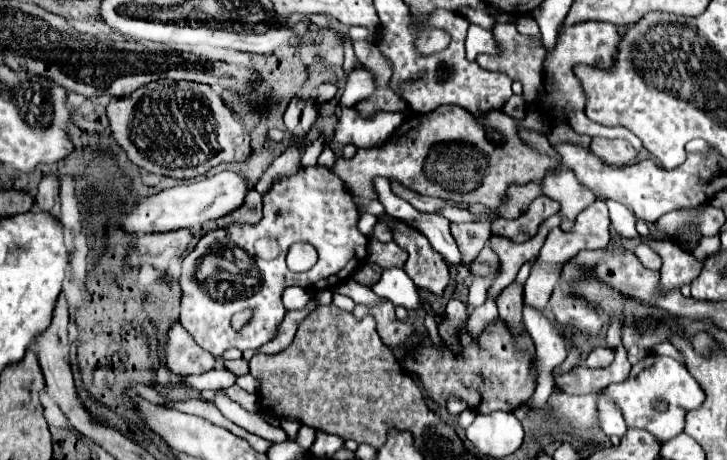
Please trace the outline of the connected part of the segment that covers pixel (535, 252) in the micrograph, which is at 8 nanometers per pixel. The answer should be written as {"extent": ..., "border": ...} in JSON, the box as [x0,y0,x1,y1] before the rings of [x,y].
{"extent":[487,214,561,298],"border":[[[555,214],[553,218],[549,218],[549,220],[545,220],[545,222],[541,224],[541,228],[539,228],[539,232],[533,236],[533,240],[527,240],[527,242],[523,242],[523,244],[515,244],[515,242],[511,242],[511,240],[507,240],[507,238],[491,238],[491,240],[489,240],[491,248],[493,248],[493,250],[499,254],[499,258],[501,258],[501,272],[499,272],[499,276],[493,280],[493,284],[489,286],[487,298],[497,298],[497,296],[501,294],[501,290],[507,288],[507,286],[515,280],[519,268],[521,268],[525,262],[529,262],[531,258],[539,256],[539,250],[541,250],[541,246],[543,246],[543,242],[545,242],[547,234],[549,234],[555,226],[559,226],[559,224],[561,224],[561,214]]]}

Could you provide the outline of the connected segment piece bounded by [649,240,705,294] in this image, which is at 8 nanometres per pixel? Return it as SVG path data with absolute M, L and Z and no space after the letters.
M651 242L649 244L661 258L663 258L663 268L661 268L661 278L659 278L659 292L667 294L671 290L679 290L685 284L691 284L703 270L705 260L697 260L693 254L681 250L673 242Z

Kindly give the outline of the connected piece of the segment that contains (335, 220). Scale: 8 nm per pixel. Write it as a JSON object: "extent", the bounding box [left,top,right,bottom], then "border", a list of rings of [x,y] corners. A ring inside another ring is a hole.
{"extent":[179,166,369,356],"border":[[[309,166],[301,168],[295,176],[283,178],[271,186],[271,190],[263,198],[263,218],[259,224],[231,224],[227,228],[209,230],[203,234],[203,238],[197,242],[195,250],[191,250],[183,260],[183,274],[179,278],[183,298],[181,298],[181,326],[193,336],[193,340],[213,356],[221,356],[227,348],[259,348],[269,338],[277,334],[277,326],[283,322],[285,306],[281,302],[281,294],[289,286],[305,286],[305,288],[333,288],[341,282],[347,282],[359,266],[365,266],[367,262],[367,244],[369,238],[363,236],[357,228],[359,222],[359,208],[353,202],[351,192],[345,188],[345,182],[337,176],[333,168],[325,166]],[[295,242],[307,242],[315,246],[319,260],[309,272],[295,274],[287,268],[285,256],[289,252],[289,246]],[[217,284],[231,284],[229,298],[217,298]],[[251,308],[253,316],[251,320],[241,328],[231,328],[233,314]]]}

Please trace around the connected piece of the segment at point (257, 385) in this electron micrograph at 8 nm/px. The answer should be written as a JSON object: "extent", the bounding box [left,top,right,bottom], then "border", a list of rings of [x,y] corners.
{"extent":[237,374,261,394],"border":[[[251,374],[239,376],[239,378],[237,378],[237,384],[239,384],[243,390],[251,392],[251,394],[261,394],[261,382],[259,382],[257,378],[253,378]]]}

